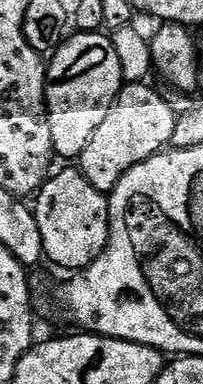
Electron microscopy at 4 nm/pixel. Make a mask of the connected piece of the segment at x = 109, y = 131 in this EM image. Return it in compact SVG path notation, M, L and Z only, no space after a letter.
M144 82L121 85L115 104L110 112L106 112L106 120L102 120L90 144L86 144L86 152L80 154L78 169L86 176L86 180L90 180L90 184L94 184L94 188L110 192L118 180L130 172L130 168L159 154L171 143L178 116L166 104L159 89L148 85Z

